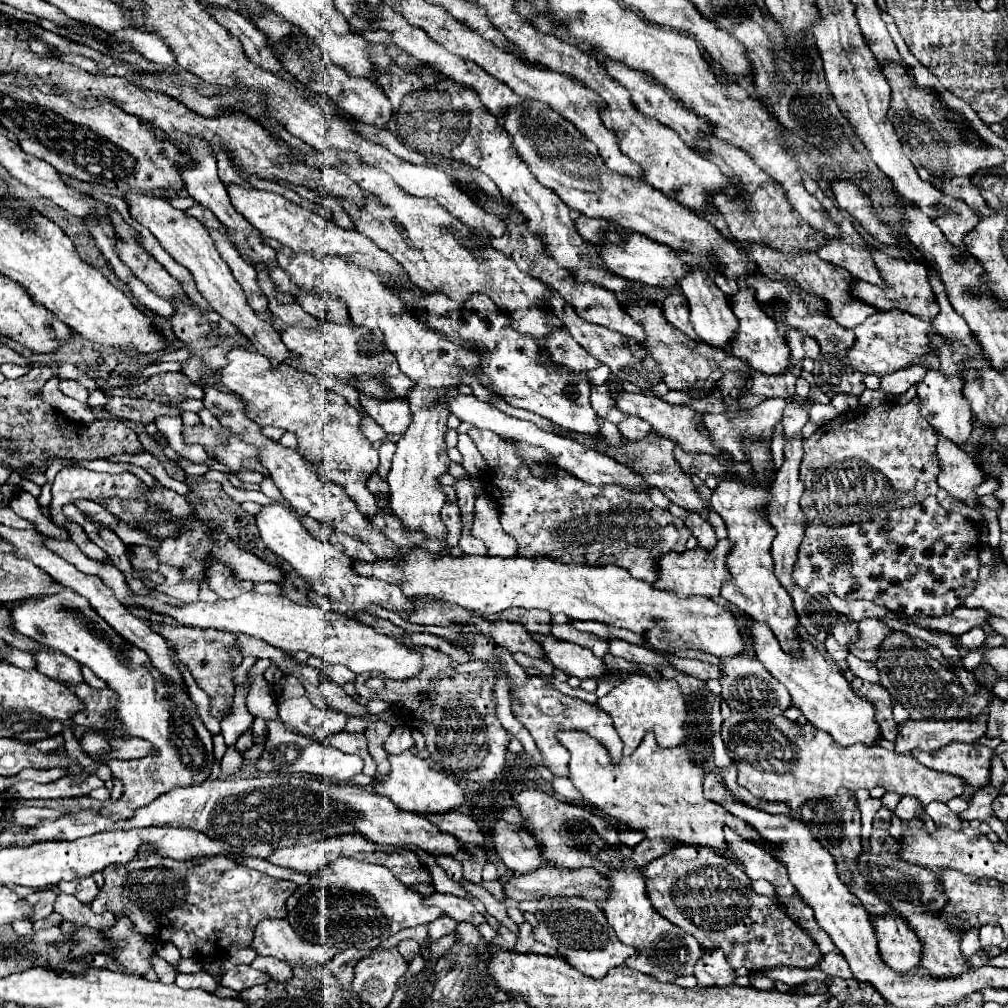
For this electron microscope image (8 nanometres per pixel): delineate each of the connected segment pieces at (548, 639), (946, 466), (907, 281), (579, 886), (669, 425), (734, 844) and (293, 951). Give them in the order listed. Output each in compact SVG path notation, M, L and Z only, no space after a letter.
M543 636L543 652L545 658L557 668L563 670L567 676L583 678L603 678L607 674L605 664L597 658L589 648L559 640L555 636Z
M937 434L935 454L939 460L939 486L945 488L953 498L959 498L969 506L977 506L979 496L975 496L971 490L985 480L979 464L943 434Z
M869 248L869 254L873 256L875 266L877 266L885 286L877 286L877 284L869 284L865 280L853 278L849 292L855 298L859 298L861 302L865 302L869 306L875 306L877 310L905 310L905 312L909 312L913 316L919 316L919 318L925 318L925 320L931 320L937 314L939 306L937 306L935 294L929 286L925 264L913 262L913 260L903 260L903 258L893 258L885 252L881 252L879 248Z
M537 868L525 874L515 874L503 884L505 898L513 898L517 902L531 900L531 898L541 898L541 896L583 896L589 900L601 900L605 898L605 892L609 888L607 878L597 874L593 868L581 868L581 870L565 870L565 868Z
M621 392L617 394L615 398L615 406L629 414L629 416L637 416L637 418L643 418L647 420L653 430L665 438L671 438L673 442L679 442L683 446L683 450L687 452L709 452L709 454L721 454L723 450L715 448L709 440L709 432L703 428L703 430L697 430L697 426L693 424L693 418L697 418L697 412L691 408L691 406L685 406L685 404L669 404L665 402L663 398L657 398L657 396L645 396L645 394L631 394L631 392Z
M725 828L725 840L727 850L733 854L735 862L745 870L751 880L763 878L771 882L779 896L795 894L793 884L787 878L785 866L781 866L781 862L777 862L763 846L739 838L739 834L733 834L731 828Z
M263 920L255 926L253 948L261 956L273 956L293 964L327 964L337 950L333 946L313 946L301 942L287 920Z

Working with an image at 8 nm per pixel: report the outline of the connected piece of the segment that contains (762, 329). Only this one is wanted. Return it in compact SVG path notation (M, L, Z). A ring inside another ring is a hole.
M749 286L739 290L731 298L733 314L739 320L737 336L733 338L733 354L745 360L753 370L761 370L765 374L779 374L789 366L789 348L785 346L785 338L777 332L777 322L763 310L763 306L755 298L755 290Z

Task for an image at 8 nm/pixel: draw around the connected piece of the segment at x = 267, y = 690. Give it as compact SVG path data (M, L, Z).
M257 660L255 668L251 670L255 674L249 696L247 696L247 710L255 716L255 718L263 718L263 720L275 720L277 718L277 710L275 710L275 698L271 698L271 686L265 682L263 672L271 666L271 660Z

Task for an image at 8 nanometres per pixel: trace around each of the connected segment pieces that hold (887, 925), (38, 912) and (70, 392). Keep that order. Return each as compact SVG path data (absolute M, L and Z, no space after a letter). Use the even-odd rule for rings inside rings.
M887 912L871 916L871 924L877 934L879 954L889 968L903 974L913 966L919 966L921 942L917 942L917 936L913 936L913 930L909 930L899 914Z
M35 892L35 894L29 894L25 898L25 902L33 908L33 914L29 916L29 920L35 922L35 920L41 920L41 918L49 916L53 912L55 898L57 898L55 892Z
M61 380L59 382L59 390L65 394L65 396L71 396L79 402L87 402L89 398L89 390L83 388L79 382L73 382L73 380Z

